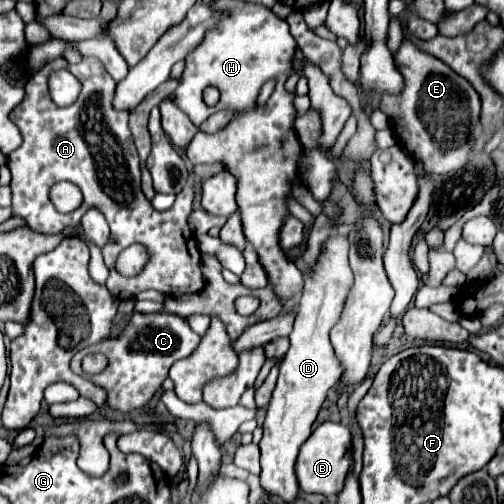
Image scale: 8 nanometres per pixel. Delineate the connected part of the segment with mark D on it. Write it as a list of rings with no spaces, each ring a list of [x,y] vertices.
[[[344,236],[328,238],[326,250],[318,256],[312,274],[306,274],[304,292],[298,304],[298,316],[294,320],[294,328],[290,332],[290,350],[286,352],[280,364],[280,376],[276,390],[272,394],[266,422],[264,422],[264,436],[260,442],[260,486],[268,494],[280,496],[284,502],[294,502],[298,498],[300,486],[296,482],[296,456],[300,446],[312,432],[312,424],[318,416],[322,402],[332,386],[338,384],[342,378],[342,364],[338,362],[334,348],[328,340],[330,328],[338,322],[338,316],[344,306],[344,298],[352,286],[352,270],[348,266],[348,240]]]

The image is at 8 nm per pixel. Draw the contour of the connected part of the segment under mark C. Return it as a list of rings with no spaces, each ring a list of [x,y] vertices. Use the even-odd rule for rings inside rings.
[[[134,312],[134,316],[130,318],[128,326],[122,330],[120,336],[106,338],[98,344],[78,352],[72,358],[70,368],[78,376],[82,376],[82,378],[90,380],[92,384],[106,390],[106,402],[104,404],[108,408],[122,412],[122,414],[128,414],[136,408],[144,408],[152,400],[152,396],[162,388],[162,382],[168,378],[170,366],[176,360],[190,356],[198,344],[200,344],[200,336],[190,330],[190,326],[184,318],[170,314],[170,312],[156,312],[156,314]],[[88,352],[100,352],[100,354],[108,356],[110,364],[102,374],[90,376],[90,374],[82,372],[80,360]]]

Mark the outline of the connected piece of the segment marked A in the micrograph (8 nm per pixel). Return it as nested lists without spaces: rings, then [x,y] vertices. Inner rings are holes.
[[[62,56],[54,58],[40,72],[36,72],[28,80],[28,84],[24,86],[24,90],[26,90],[24,100],[10,112],[10,120],[18,126],[20,134],[22,134],[22,146],[8,154],[8,168],[10,168],[10,174],[12,174],[12,180],[10,180],[12,216],[22,218],[28,224],[28,228],[32,228],[36,232],[58,234],[68,226],[72,226],[72,228],[78,226],[84,212],[94,206],[106,216],[106,220],[110,224],[110,232],[112,232],[110,234],[112,242],[108,242],[102,248],[102,256],[104,256],[104,262],[106,262],[106,266],[110,270],[110,276],[106,280],[106,288],[110,290],[110,294],[116,300],[130,300],[142,290],[158,290],[158,292],[162,292],[166,296],[170,296],[170,294],[172,296],[174,294],[194,294],[194,292],[202,290],[202,286],[204,286],[204,278],[202,278],[202,272],[200,272],[198,244],[190,236],[192,230],[188,228],[188,214],[192,212],[194,184],[198,182],[198,178],[194,174],[190,174],[186,188],[176,196],[176,202],[174,202],[174,206],[170,210],[158,212],[158,210],[152,208],[150,200],[140,190],[140,164],[138,164],[138,152],[136,152],[136,146],[132,142],[130,128],[128,128],[128,112],[118,112],[118,110],[112,108],[114,86],[116,86],[116,82],[104,70],[102,62],[98,58],[92,58],[92,56],[84,56],[78,64],[68,64]],[[60,68],[70,70],[82,82],[82,92],[80,92],[78,102],[74,102],[68,108],[60,108],[54,102],[50,102],[50,98],[48,98],[48,76],[54,70],[60,70]],[[62,180],[76,184],[80,188],[80,192],[82,192],[80,208],[76,208],[74,212],[68,212],[68,214],[58,212],[54,208],[54,204],[50,202],[50,188],[56,182],[62,182]],[[136,242],[140,242],[140,244],[144,244],[148,248],[150,262],[138,276],[132,276],[132,278],[120,276],[114,270],[114,262],[116,262],[118,254],[126,246],[136,244]]]

